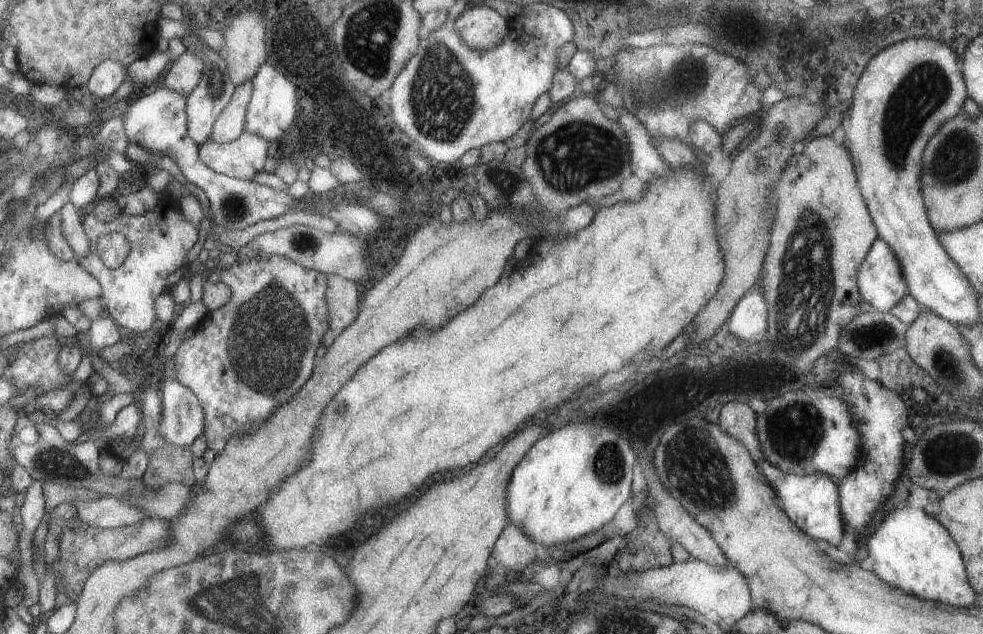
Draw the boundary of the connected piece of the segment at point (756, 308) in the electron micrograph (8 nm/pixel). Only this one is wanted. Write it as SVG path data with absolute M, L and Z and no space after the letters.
M758 286L749 289L735 304L729 313L728 331L751 344L765 342L767 328L767 307Z

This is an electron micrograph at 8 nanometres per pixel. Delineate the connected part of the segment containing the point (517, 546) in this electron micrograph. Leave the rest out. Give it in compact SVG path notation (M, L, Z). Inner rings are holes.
M506 524L492 548L492 555L505 570L521 572L535 558L535 543L515 525Z

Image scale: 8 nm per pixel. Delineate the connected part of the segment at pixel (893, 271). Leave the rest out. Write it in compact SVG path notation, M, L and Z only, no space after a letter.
M877 237L856 272L863 301L879 312L889 312L903 296L909 295L897 257L889 245Z

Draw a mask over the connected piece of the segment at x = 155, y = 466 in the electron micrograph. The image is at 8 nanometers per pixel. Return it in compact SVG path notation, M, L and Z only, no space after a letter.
M165 442L150 454L142 482L151 490L160 489L167 483L179 483L191 487L194 484L192 456L189 446Z

